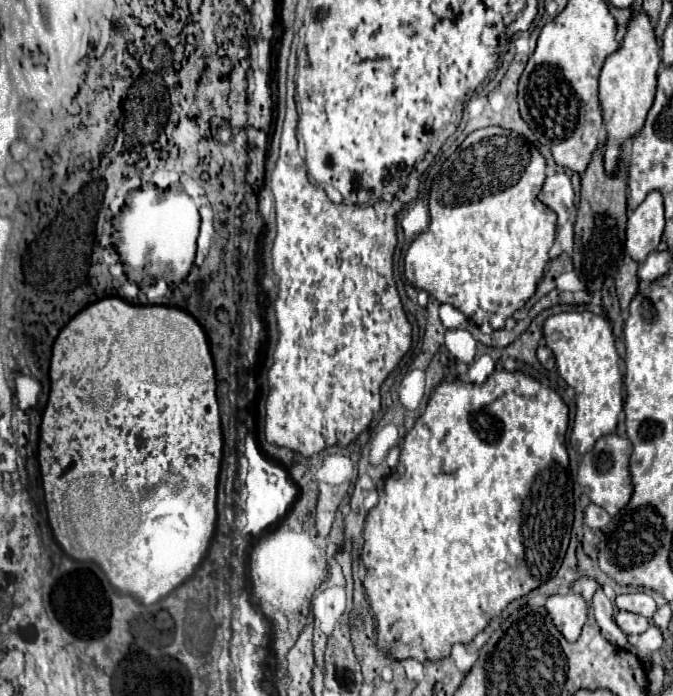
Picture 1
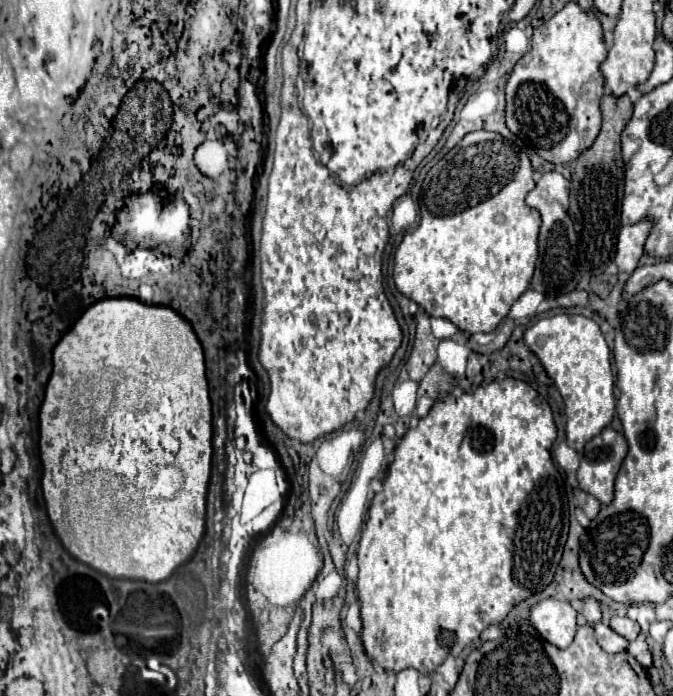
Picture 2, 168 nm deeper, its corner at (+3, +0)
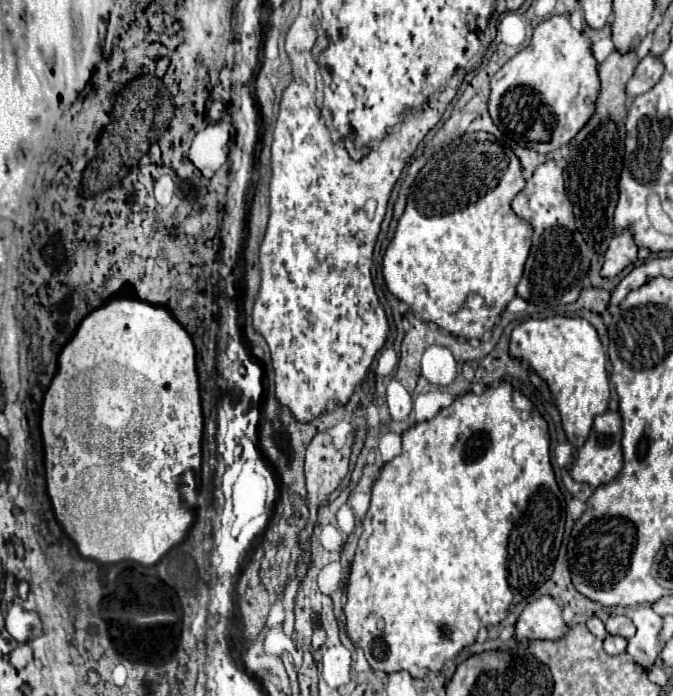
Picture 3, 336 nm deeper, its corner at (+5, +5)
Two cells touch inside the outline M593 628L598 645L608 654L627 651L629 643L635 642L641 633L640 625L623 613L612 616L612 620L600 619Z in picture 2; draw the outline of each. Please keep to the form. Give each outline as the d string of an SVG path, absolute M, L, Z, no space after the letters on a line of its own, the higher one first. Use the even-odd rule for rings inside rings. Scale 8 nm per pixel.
M620 613L620 616L612 616L612 620L608 618L608 623L614 632L629 640L629 643L635 642L641 633L640 625L623 613Z
M600 619L593 625L594 633L598 645L608 652L608 654L616 654L618 652L627 651L629 647L629 640L623 638L617 632L614 632L606 619Z

